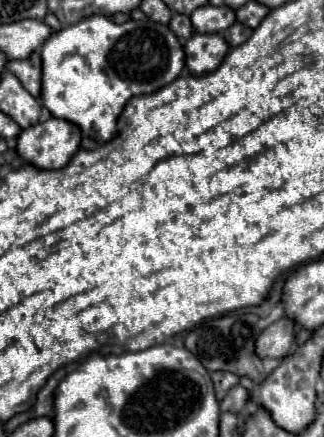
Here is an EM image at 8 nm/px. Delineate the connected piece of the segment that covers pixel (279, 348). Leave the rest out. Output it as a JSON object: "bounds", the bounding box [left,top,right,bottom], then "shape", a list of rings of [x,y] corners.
{"bounds":[255,318,295,360],"shape":[[[281,318],[273,322],[259,334],[255,342],[255,354],[261,360],[263,358],[283,358],[291,350],[293,332],[295,332],[295,326],[289,318]]]}

